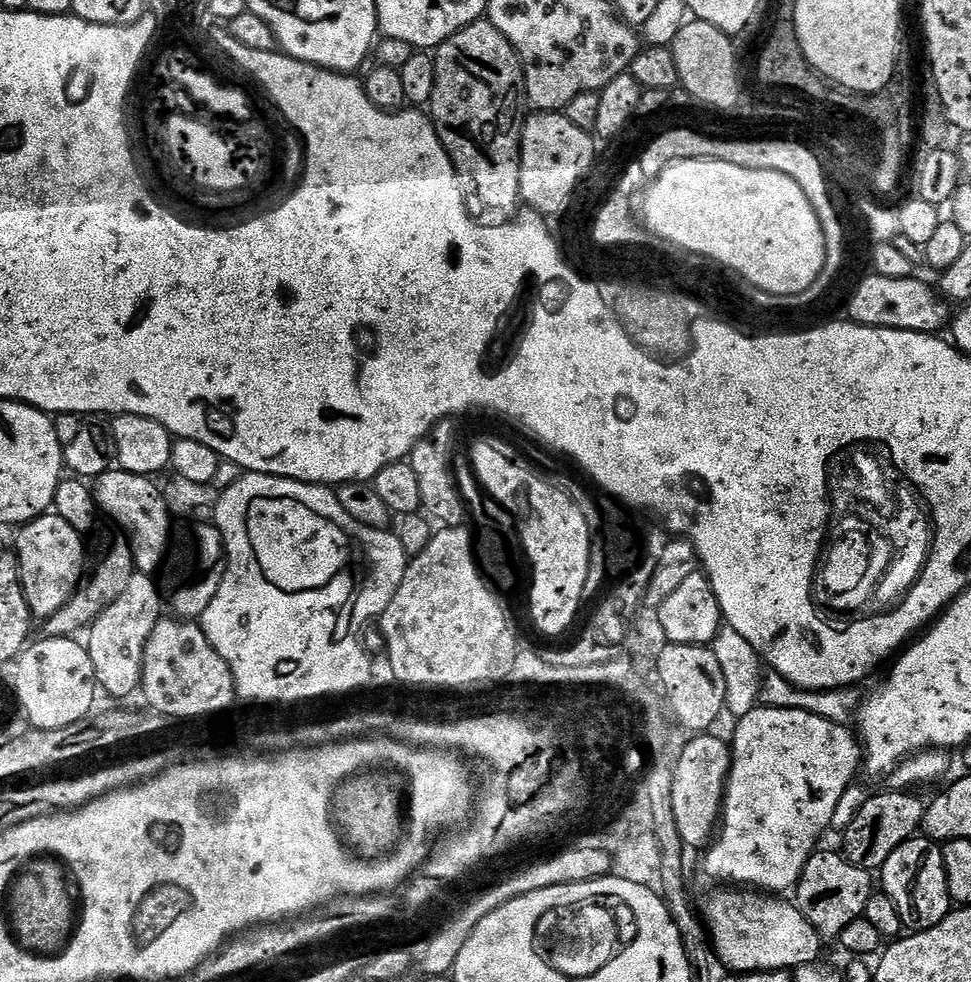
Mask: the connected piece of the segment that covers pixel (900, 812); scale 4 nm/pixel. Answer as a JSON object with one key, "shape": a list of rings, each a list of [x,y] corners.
{"shape":[[[883,790],[869,795],[868,801],[861,808],[851,813],[852,821],[844,832],[844,848],[842,854],[851,864],[875,873],[883,868],[886,858],[902,846],[902,842],[913,839],[923,829],[925,801],[912,796],[908,790]]]}

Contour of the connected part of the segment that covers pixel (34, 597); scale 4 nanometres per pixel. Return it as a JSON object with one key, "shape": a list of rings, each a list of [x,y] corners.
{"shape":[[[45,514],[36,520],[29,520],[19,529],[20,537],[16,540],[14,551],[20,564],[20,586],[24,591],[25,601],[31,615],[43,622],[52,616],[72,595],[76,593],[84,572],[84,540],[85,537],[66,518],[55,514]]]}

